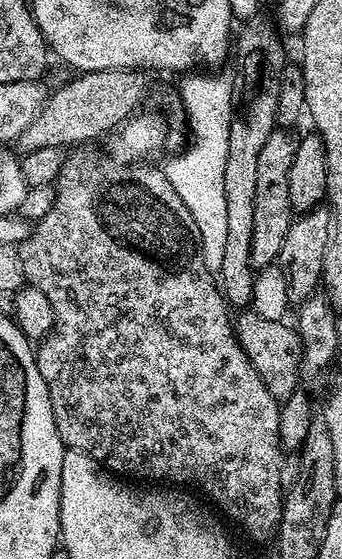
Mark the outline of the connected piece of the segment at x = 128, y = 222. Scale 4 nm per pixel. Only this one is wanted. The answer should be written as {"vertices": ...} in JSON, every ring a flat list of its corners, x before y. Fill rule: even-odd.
{"vertices":[[72,150,64,158,57,180,55,200,51,202,50,209,43,214,42,219,38,220,33,234,18,244,24,280,30,286,41,289,41,293,49,297,49,305,53,305,55,323,46,339,38,344,37,362,41,377,47,382,57,421,57,433,63,446,93,457,101,466,119,477,136,475,139,479,156,479,159,482,156,484,159,485,196,487,197,490,204,491,249,538,274,540,279,530,285,491,281,485,285,452,279,446,280,404,271,395,271,388,263,384,257,369,253,369,250,354,237,338,233,319,227,316,229,304,220,284,203,263,203,250,200,247,200,233,196,222,162,168,115,165,119,167,102,171,95,167,94,161,83,151,86,150]]}

